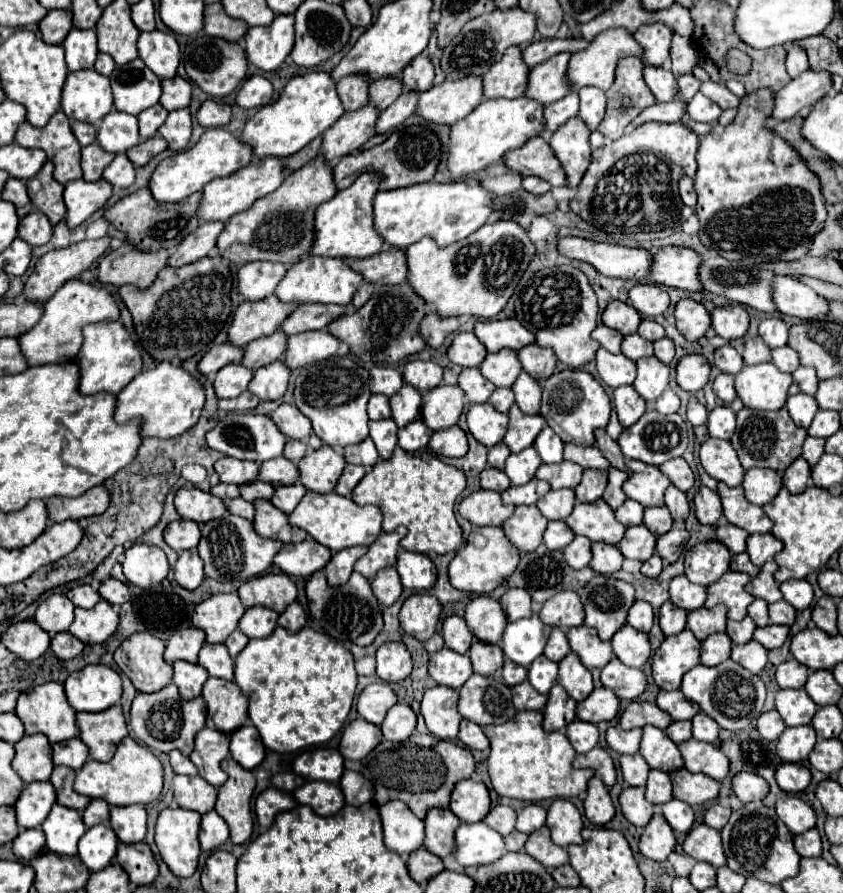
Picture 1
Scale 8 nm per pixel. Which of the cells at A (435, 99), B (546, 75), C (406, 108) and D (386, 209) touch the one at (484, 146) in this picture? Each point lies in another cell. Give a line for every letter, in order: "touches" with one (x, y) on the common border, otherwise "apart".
A: touches (468, 114)
B: touches (534, 100)
C: apart
D: touches (462, 178)

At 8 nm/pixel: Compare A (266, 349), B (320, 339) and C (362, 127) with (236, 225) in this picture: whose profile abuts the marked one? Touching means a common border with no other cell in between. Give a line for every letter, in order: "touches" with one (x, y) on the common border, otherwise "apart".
A: apart
B: apart
C: touches (325, 160)

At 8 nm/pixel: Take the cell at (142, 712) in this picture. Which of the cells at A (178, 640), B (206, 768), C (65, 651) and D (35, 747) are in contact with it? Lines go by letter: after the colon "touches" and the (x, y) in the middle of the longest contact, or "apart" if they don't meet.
A: apart
B: touches (193, 740)
C: apart
D: apart

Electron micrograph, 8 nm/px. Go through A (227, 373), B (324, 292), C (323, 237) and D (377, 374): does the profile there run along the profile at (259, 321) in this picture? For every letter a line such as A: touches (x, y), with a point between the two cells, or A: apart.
A: apart
B: touches (284, 301)
C: apart
D: apart

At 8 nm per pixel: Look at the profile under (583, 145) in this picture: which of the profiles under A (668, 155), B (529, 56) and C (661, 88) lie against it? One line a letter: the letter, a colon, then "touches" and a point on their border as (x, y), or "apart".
A: touches (586, 168)
B: apart
C: apart

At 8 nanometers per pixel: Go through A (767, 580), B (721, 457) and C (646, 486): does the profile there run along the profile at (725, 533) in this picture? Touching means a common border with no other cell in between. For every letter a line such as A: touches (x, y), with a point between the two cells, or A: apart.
A: apart
B: apart
C: apart

